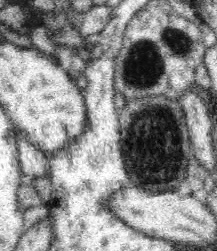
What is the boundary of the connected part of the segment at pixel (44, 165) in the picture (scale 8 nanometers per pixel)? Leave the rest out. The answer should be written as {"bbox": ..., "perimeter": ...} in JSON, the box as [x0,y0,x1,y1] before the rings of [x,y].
{"bbox":[16,132,50,181],"perimeter":[[[21,132],[16,135],[16,151],[20,169],[26,181],[48,175],[50,154],[36,149]]]}

